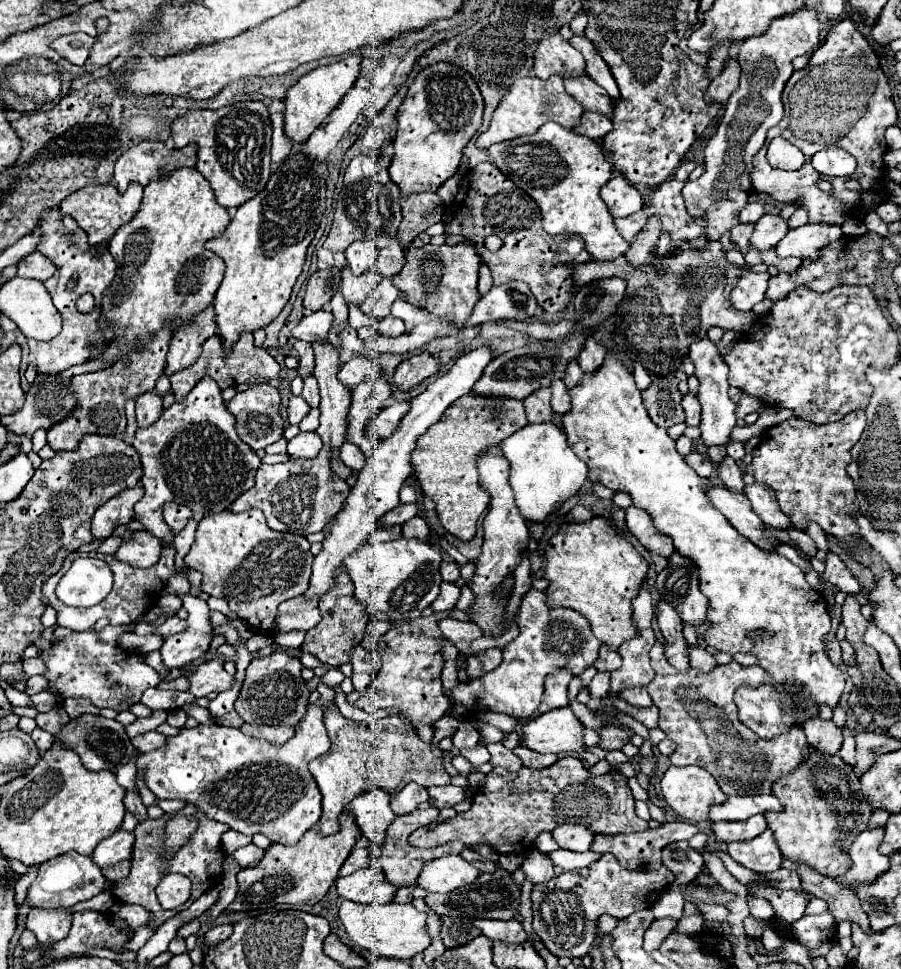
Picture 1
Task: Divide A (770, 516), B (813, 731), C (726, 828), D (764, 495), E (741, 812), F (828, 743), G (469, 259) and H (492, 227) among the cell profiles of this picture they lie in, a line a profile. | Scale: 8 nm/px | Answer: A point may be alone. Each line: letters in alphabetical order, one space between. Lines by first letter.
A D
B F
C
E
G
H

